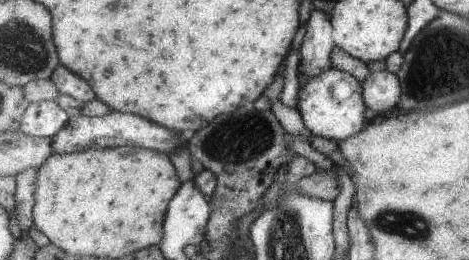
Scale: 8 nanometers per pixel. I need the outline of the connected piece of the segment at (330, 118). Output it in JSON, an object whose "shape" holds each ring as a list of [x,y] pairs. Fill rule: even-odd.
{"shape":[[[330,68],[311,79],[303,90],[300,89],[300,97],[298,109],[312,135],[320,135],[338,143],[360,133],[368,123],[363,82],[338,68]]]}

